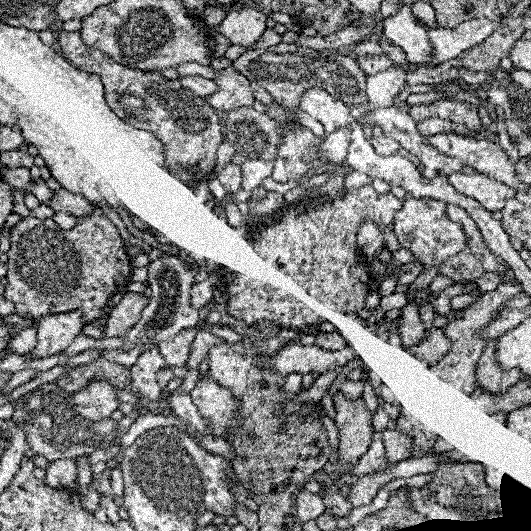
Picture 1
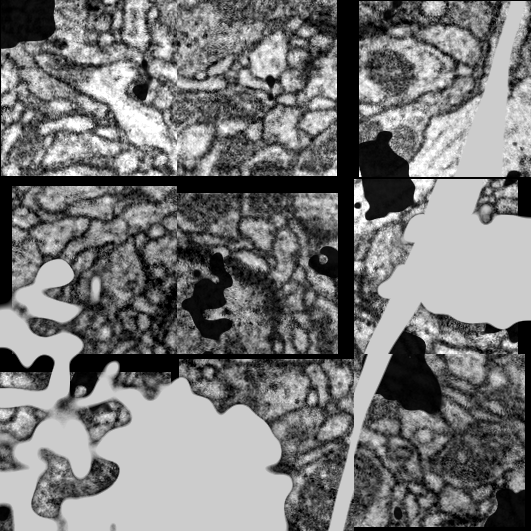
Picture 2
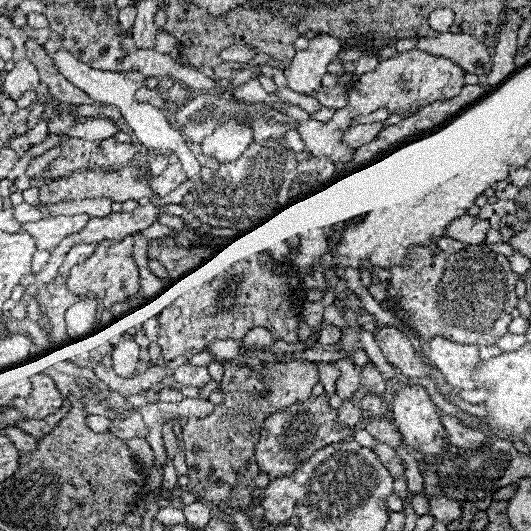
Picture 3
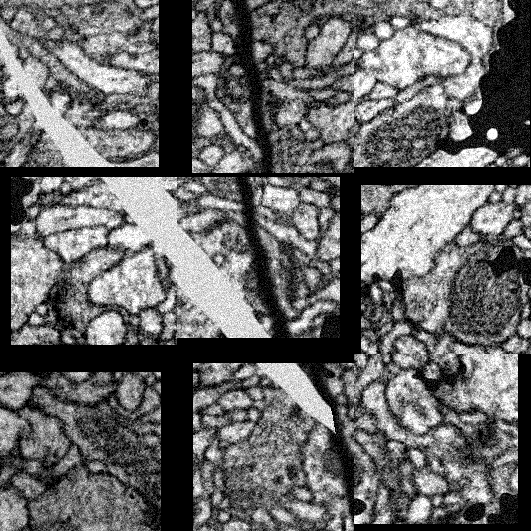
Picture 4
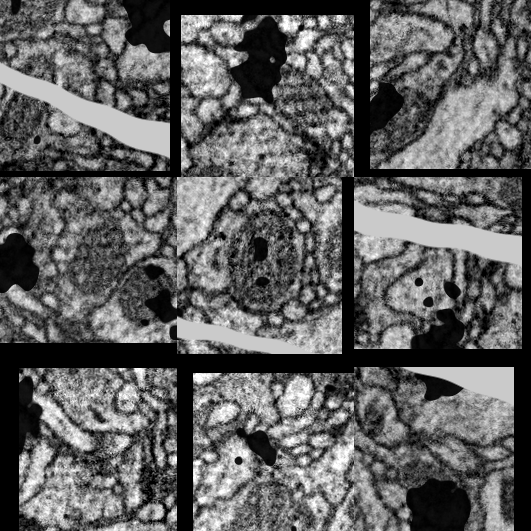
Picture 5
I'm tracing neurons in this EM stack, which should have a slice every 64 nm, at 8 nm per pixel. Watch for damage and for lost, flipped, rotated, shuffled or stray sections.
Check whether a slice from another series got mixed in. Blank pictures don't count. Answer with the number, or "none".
none

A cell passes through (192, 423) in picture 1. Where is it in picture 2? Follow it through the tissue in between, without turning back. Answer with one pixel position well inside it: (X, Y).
(334, 430)

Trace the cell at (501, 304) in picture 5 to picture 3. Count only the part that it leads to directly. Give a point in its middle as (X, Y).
(213, 291)

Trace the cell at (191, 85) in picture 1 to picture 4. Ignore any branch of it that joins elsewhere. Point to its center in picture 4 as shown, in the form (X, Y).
(365, 112)

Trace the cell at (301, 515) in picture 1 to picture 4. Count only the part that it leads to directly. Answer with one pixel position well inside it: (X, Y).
(237, 528)

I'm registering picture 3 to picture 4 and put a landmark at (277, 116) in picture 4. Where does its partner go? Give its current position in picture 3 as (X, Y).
(265, 122)

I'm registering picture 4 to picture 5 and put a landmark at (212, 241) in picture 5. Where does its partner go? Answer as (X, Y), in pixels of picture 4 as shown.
(436, 275)

